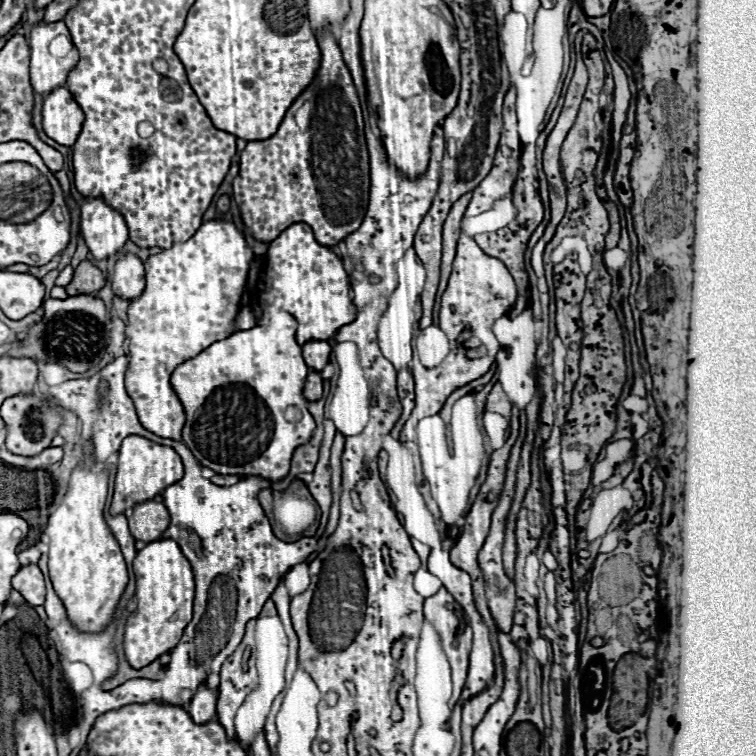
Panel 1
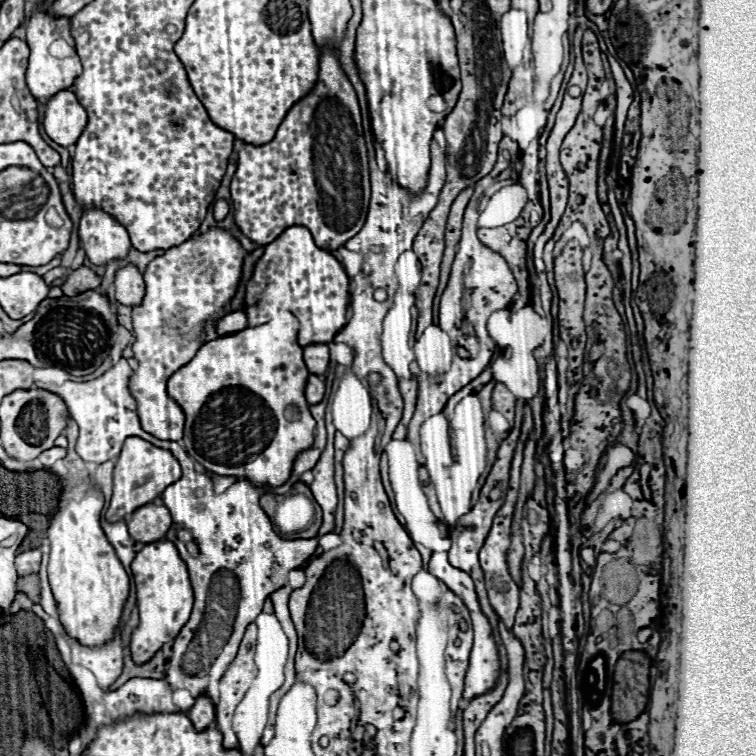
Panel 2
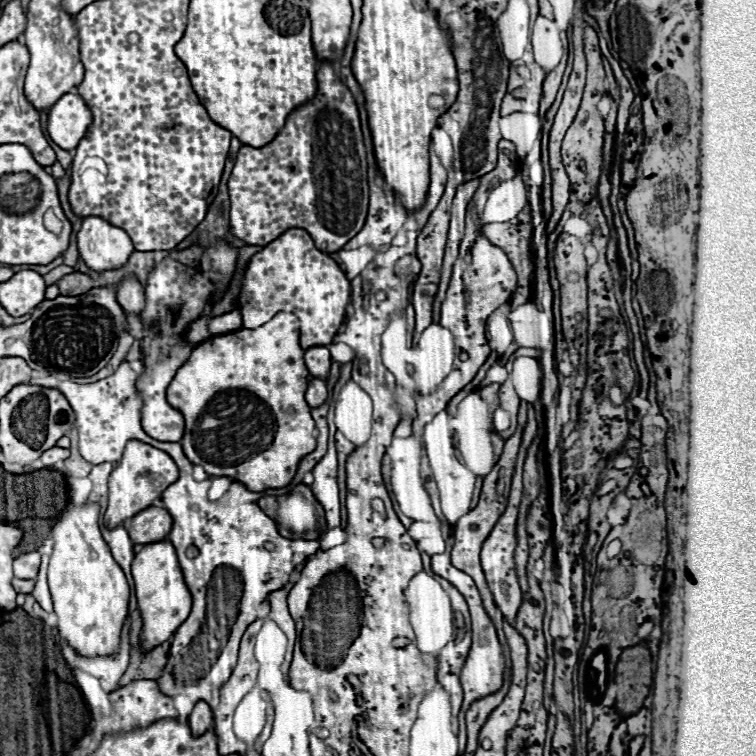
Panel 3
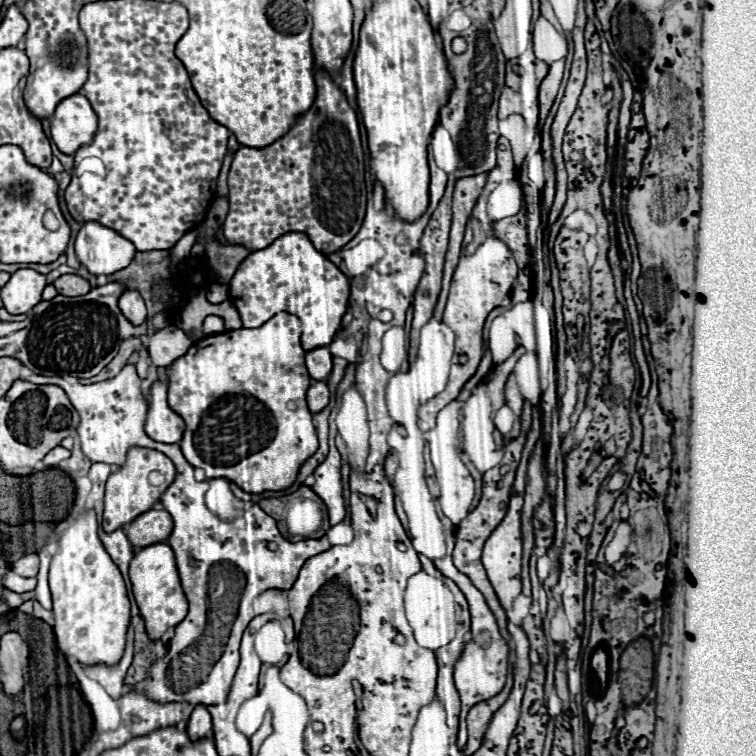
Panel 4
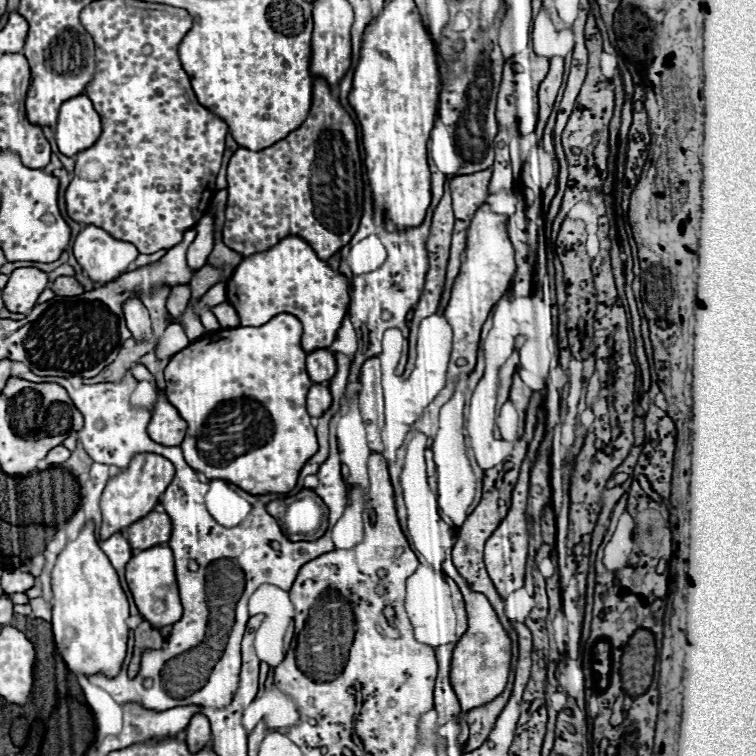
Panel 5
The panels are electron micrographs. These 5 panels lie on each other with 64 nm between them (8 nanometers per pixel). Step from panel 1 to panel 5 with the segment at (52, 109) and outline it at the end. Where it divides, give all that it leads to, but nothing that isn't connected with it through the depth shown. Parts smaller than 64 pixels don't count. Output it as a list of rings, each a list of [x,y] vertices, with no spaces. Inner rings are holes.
[[[76,96],[60,106],[56,122],[56,144],[64,156],[74,156],[96,144],[100,136],[100,116],[88,96]]]

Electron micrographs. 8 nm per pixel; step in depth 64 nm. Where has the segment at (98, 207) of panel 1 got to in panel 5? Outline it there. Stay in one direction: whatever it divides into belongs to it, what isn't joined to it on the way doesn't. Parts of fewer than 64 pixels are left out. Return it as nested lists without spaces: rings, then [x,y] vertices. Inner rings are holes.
[[[86,226],[76,236],[74,256],[94,282],[108,284],[128,270],[138,250],[134,244],[116,240],[98,226]]]

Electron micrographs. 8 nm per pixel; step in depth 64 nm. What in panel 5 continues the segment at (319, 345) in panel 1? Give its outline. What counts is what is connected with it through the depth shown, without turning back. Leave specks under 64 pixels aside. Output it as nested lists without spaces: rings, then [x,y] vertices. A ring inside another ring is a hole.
[[[326,348],[314,350],[306,356],[306,370],[312,382],[328,382],[336,374],[334,354]]]

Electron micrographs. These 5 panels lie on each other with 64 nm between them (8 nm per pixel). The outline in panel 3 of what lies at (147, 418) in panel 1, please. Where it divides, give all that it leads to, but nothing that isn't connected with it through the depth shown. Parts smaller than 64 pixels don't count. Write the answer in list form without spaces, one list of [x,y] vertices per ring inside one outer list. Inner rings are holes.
[[[218,240],[208,246],[172,250],[148,274],[146,306],[138,314],[138,320],[148,324],[148,330],[144,332],[146,346],[140,346],[142,372],[136,380],[136,390],[142,398],[142,428],[146,434],[160,442],[178,442],[184,434],[184,416],[168,404],[166,388],[180,368],[180,362],[192,354],[194,344],[186,342],[186,330],[194,320],[202,316],[206,306],[216,304],[214,300],[228,290],[236,262],[238,248],[230,246],[226,240]]]

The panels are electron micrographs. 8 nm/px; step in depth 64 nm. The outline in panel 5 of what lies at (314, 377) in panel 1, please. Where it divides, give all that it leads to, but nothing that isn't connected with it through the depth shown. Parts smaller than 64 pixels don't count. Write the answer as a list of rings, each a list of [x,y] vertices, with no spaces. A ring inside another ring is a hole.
[[[312,384],[308,392],[308,412],[310,416],[322,416],[332,404],[332,396],[326,384]]]

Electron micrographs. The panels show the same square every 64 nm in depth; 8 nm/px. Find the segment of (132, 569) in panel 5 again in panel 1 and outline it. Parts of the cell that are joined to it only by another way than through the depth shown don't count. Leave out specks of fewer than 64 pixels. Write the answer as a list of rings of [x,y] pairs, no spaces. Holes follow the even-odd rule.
[[[156,540],[146,544],[134,558],[136,572],[136,610],[128,616],[124,628],[124,658],[132,668],[144,668],[158,656],[178,646],[184,628],[192,620],[194,574],[188,558],[174,540]]]

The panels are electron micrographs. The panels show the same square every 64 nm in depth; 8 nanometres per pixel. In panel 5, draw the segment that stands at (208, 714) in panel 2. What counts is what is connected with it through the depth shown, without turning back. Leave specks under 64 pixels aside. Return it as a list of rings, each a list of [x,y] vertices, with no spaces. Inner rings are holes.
[[[198,712],[192,716],[188,728],[186,728],[186,744],[192,752],[198,752],[200,748],[204,748],[208,742],[210,742],[210,722],[208,718]]]

